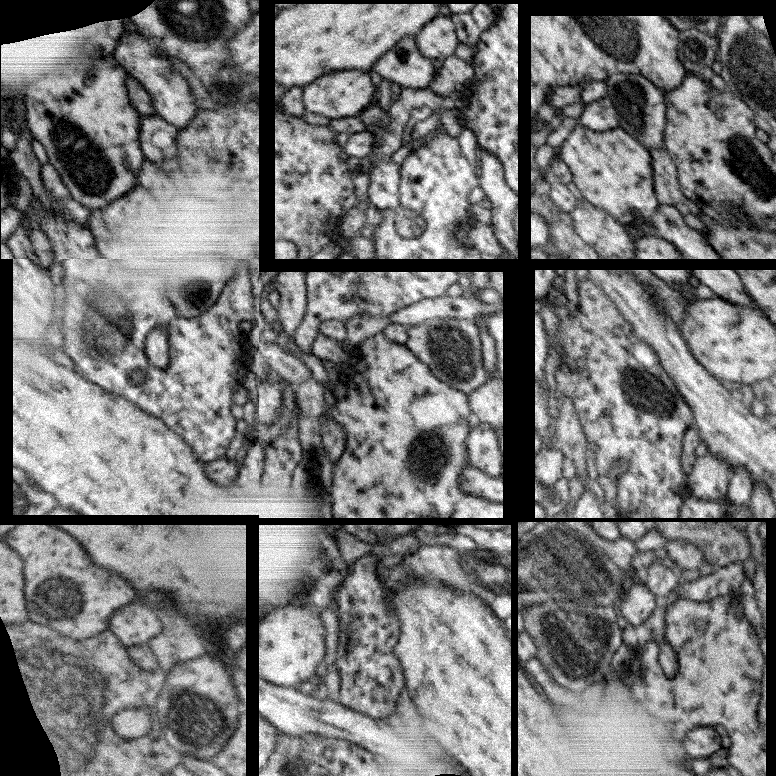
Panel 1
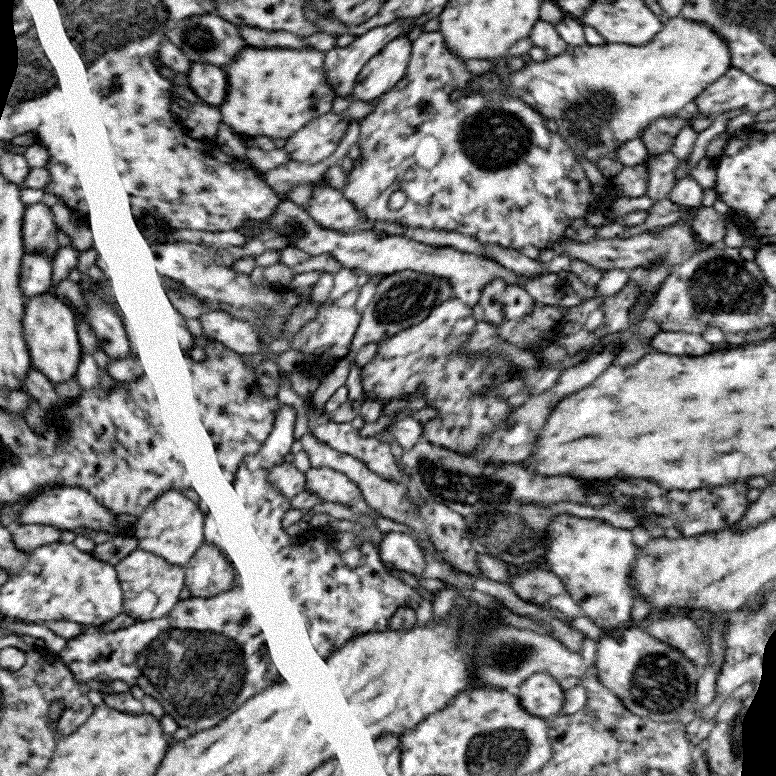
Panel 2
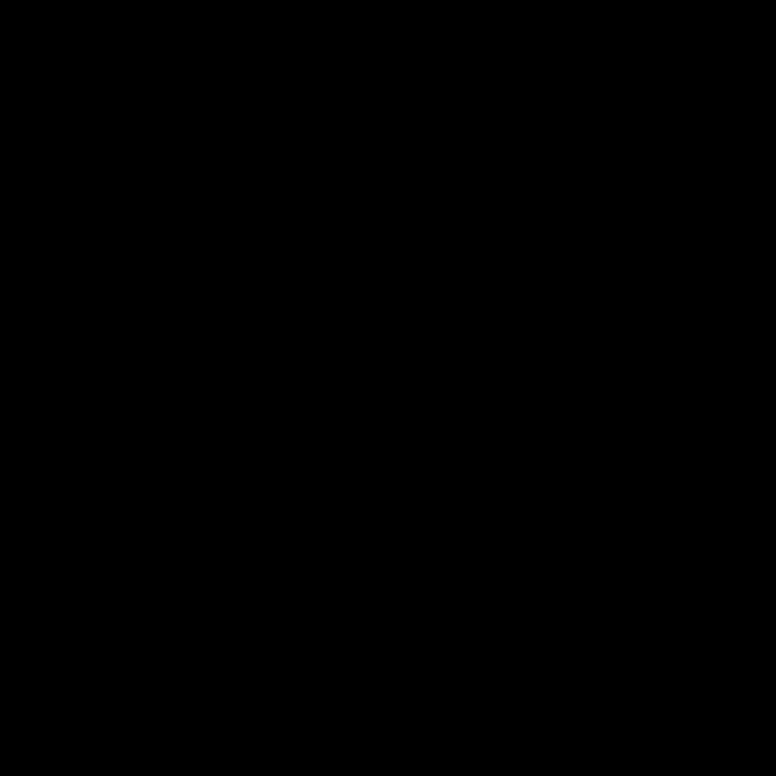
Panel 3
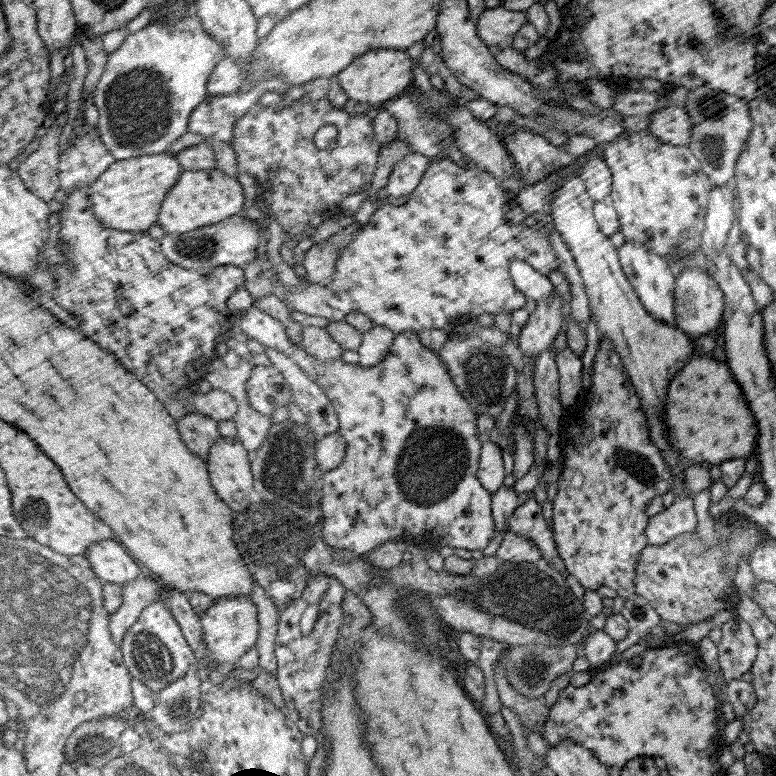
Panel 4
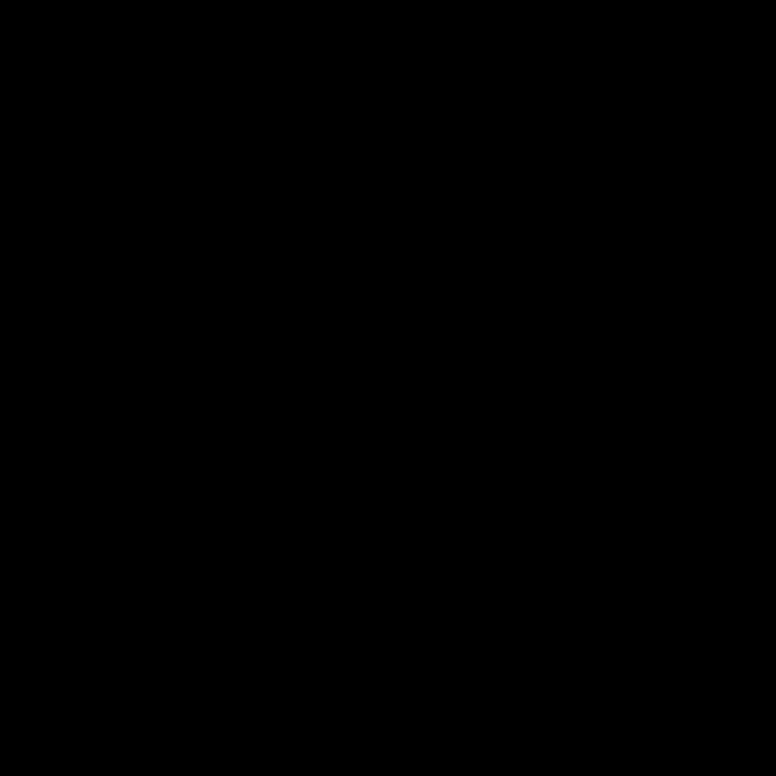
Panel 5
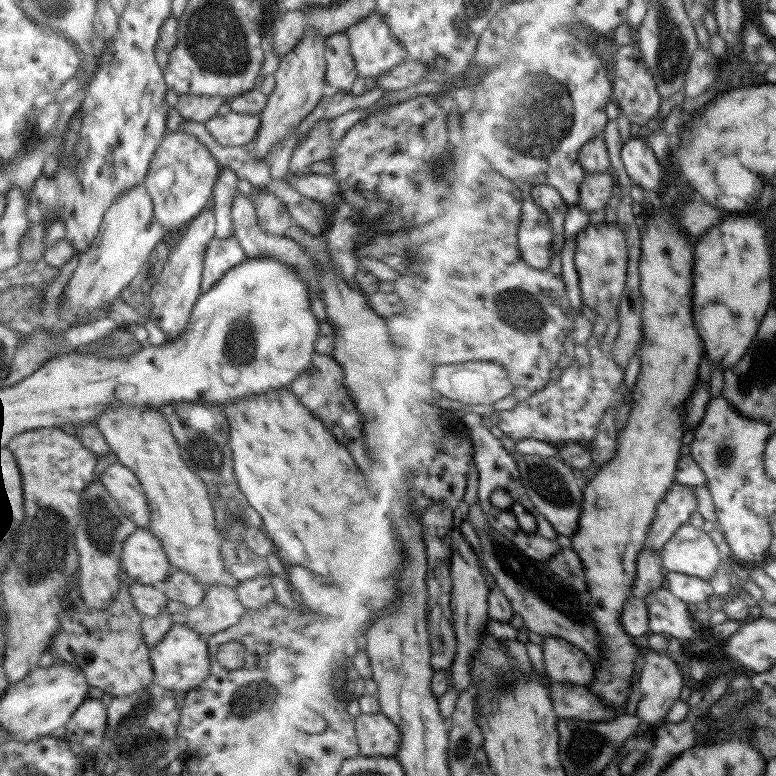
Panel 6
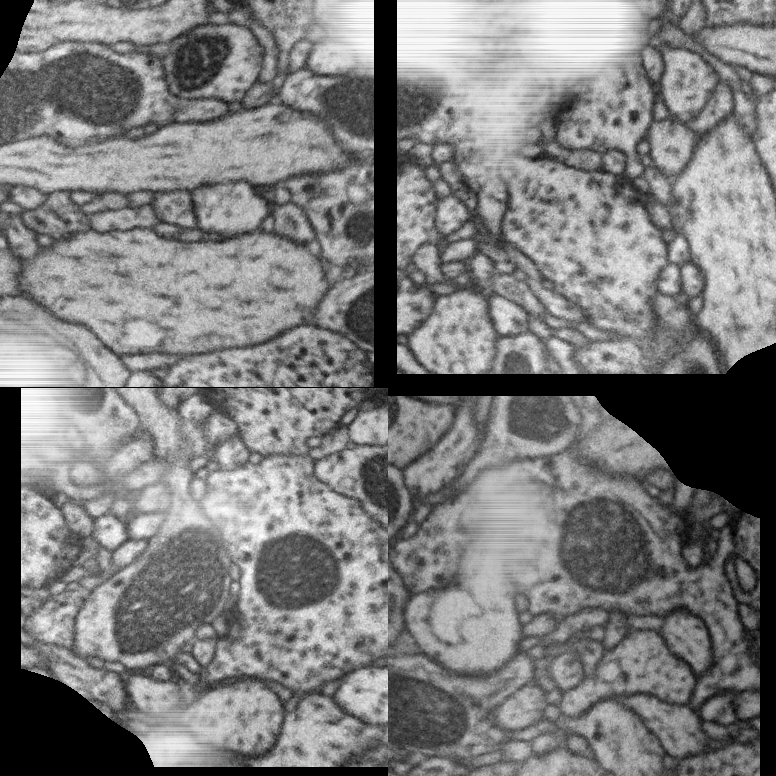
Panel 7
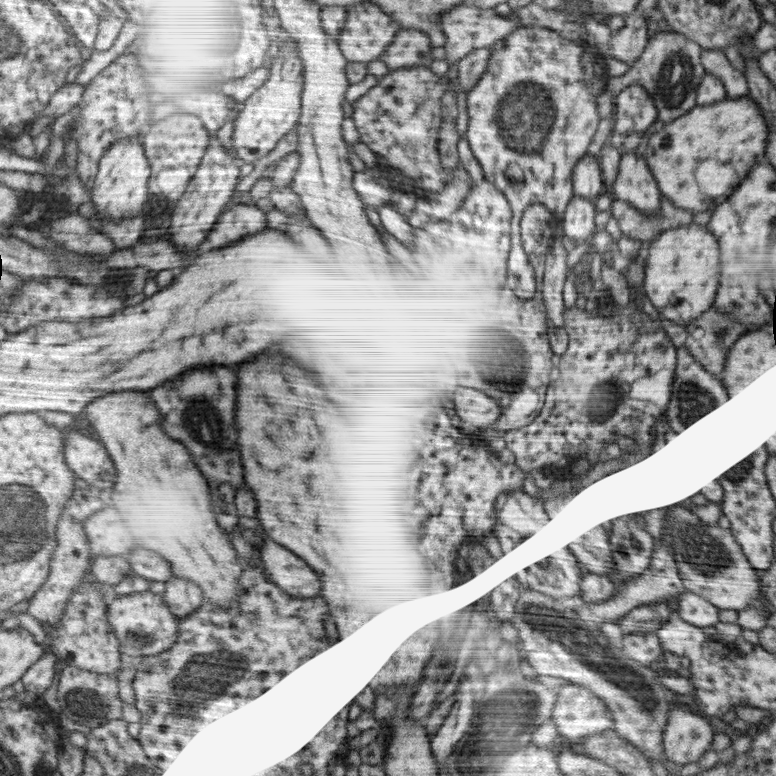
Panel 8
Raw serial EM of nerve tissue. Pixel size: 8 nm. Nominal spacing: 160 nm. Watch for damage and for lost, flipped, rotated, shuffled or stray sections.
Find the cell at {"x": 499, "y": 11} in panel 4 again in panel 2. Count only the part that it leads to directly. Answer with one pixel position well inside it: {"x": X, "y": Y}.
{"x": 39, "y": 227}

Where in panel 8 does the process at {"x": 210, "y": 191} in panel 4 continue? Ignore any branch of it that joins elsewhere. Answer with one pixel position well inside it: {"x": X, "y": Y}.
{"x": 270, "y": 114}

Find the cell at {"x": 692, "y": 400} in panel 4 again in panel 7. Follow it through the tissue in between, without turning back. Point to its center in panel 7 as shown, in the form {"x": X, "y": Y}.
{"x": 245, "y": 717}

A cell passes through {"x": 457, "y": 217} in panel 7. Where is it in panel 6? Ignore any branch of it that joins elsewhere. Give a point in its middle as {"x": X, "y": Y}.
{"x": 597, "y": 190}

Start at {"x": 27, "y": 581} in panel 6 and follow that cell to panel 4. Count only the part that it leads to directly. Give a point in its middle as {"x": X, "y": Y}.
{"x": 57, "y": 519}

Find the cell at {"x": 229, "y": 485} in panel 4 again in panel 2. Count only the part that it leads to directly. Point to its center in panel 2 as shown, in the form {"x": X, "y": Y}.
{"x": 402, "y": 552}

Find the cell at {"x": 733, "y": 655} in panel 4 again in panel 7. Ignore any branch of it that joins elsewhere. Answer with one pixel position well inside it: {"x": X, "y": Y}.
{"x": 52, "y": 620}

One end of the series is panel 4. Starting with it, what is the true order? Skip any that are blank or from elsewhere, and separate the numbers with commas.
4, 1, 2, 7, 8, 6

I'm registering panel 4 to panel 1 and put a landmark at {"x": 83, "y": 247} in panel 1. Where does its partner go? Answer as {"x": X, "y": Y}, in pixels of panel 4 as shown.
{"x": 94, "y": 188}

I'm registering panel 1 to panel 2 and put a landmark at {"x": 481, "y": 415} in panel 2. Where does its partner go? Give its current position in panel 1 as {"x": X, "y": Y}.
{"x": 381, "y": 492}

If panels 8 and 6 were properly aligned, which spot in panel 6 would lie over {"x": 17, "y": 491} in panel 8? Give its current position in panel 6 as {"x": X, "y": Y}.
{"x": 42, "y": 510}

